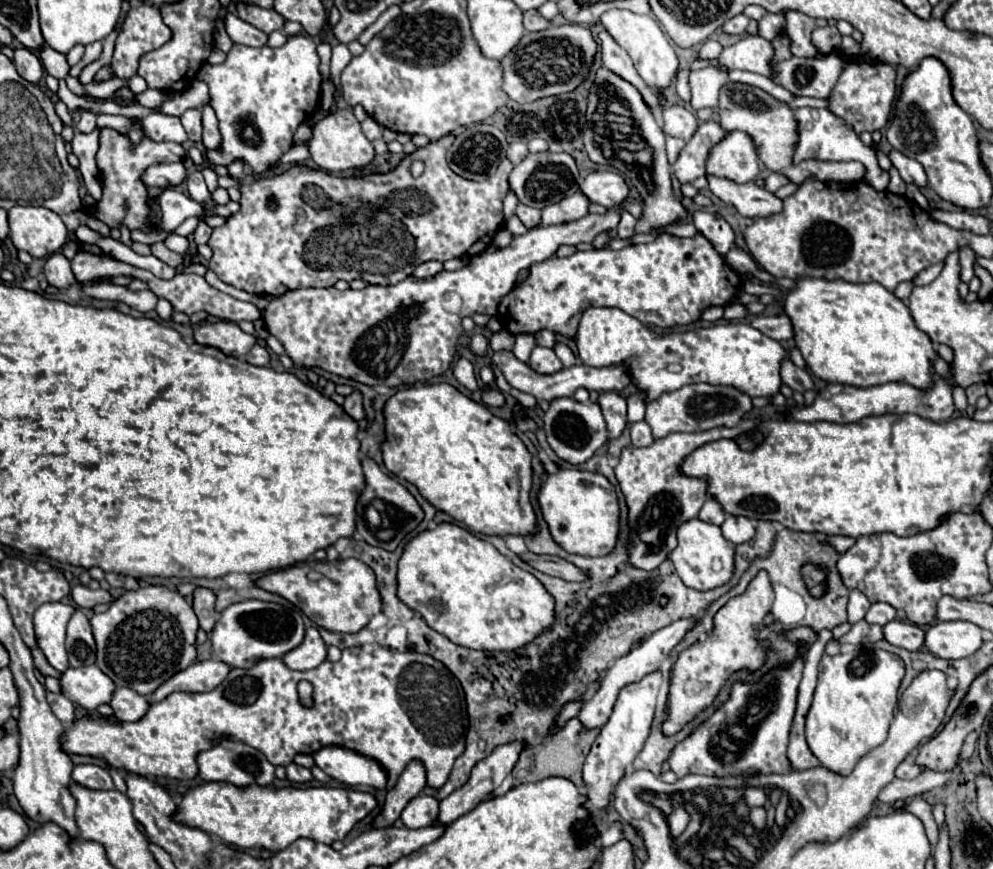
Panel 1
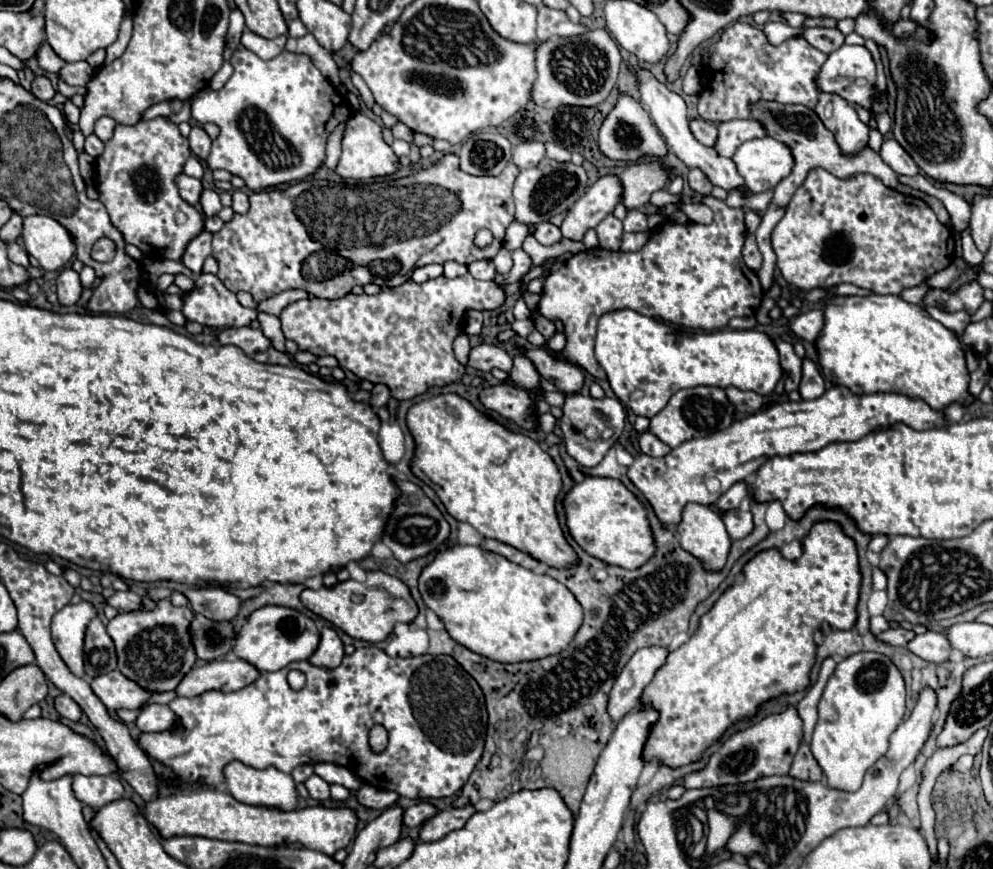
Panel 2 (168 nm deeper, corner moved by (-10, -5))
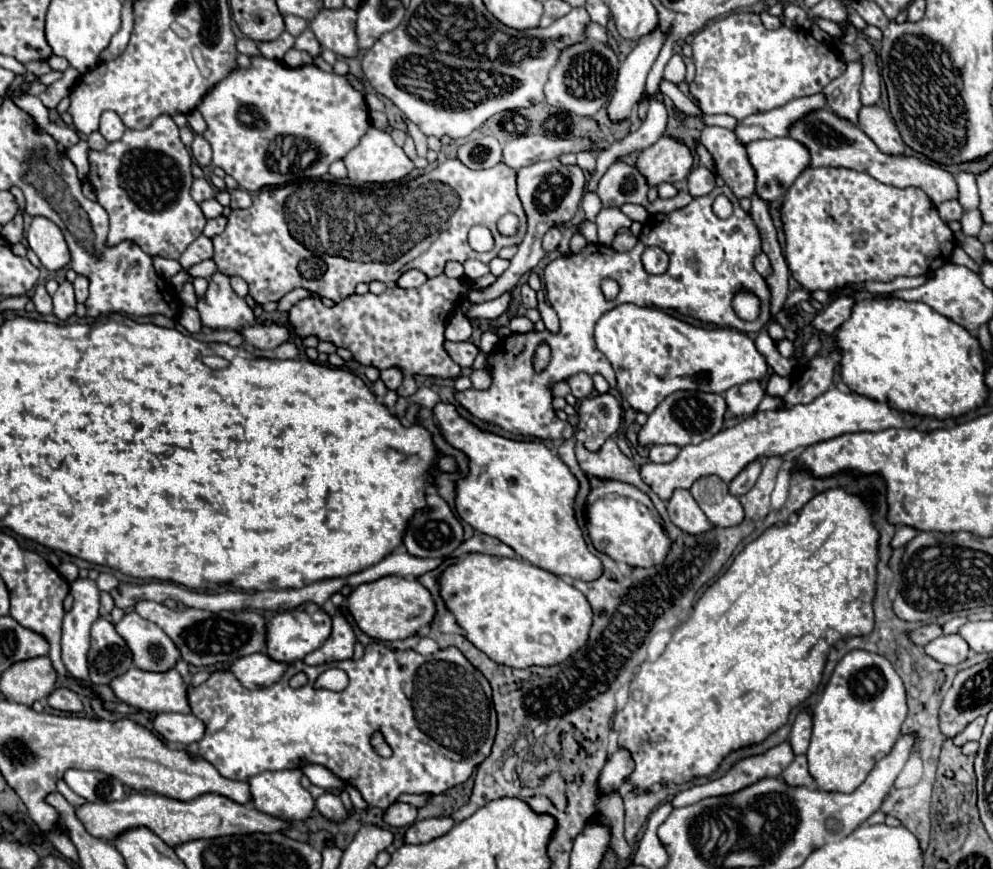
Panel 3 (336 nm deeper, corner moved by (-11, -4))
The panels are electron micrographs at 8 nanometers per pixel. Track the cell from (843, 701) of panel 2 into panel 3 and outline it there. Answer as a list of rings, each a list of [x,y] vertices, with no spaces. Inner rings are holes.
[[[850,651],[836,665],[822,699],[812,711],[812,741],[806,751],[810,775],[822,791],[852,793],[878,759],[890,753],[906,719],[906,693],[900,675],[878,653]]]

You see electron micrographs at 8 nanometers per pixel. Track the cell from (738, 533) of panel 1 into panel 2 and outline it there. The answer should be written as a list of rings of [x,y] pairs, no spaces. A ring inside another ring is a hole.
[[[711,504],[709,508],[715,510],[715,512],[723,518],[723,522],[725,522],[725,526],[727,526],[727,534],[729,534],[733,540],[745,538],[745,536],[753,530],[753,518],[751,518],[751,512],[749,512],[749,510],[737,508],[737,510],[721,512],[715,504]]]

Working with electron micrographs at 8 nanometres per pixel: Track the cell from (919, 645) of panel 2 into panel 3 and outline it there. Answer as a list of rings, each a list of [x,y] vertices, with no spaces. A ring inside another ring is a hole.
[[[940,635],[924,645],[924,651],[944,665],[958,665],[968,657],[968,643],[960,635]]]

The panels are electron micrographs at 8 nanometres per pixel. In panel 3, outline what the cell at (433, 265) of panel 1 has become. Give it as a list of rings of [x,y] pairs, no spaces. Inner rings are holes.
[[[410,269],[406,271],[400,279],[398,279],[398,285],[400,287],[420,287],[428,277],[420,271],[420,269]]]

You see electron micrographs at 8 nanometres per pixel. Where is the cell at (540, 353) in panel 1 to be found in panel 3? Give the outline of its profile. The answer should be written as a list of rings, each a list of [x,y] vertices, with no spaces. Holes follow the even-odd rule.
[[[576,373],[576,375],[568,377],[568,385],[570,385],[570,389],[572,389],[572,395],[574,395],[578,401],[586,399],[586,397],[592,393],[592,389],[594,389],[592,377],[590,377],[588,373]]]

